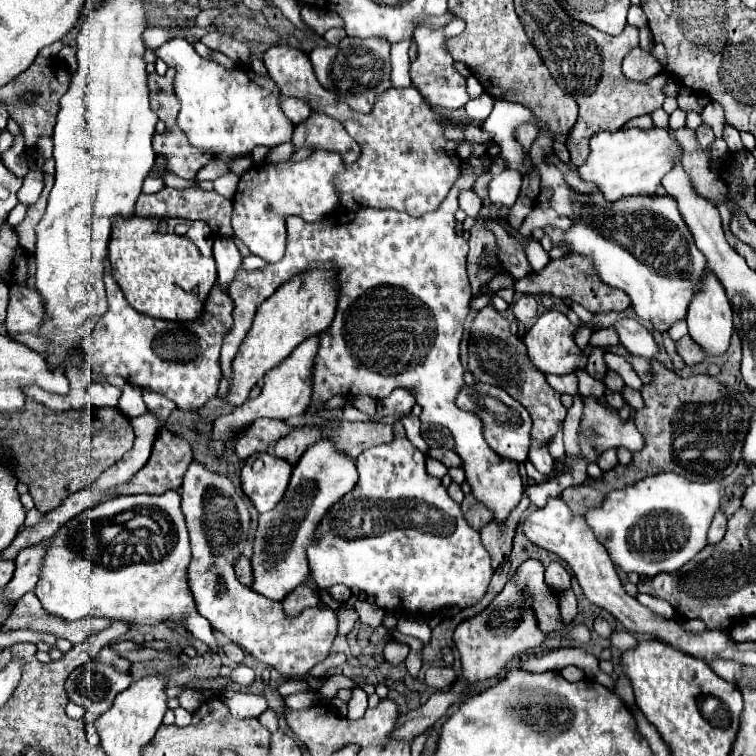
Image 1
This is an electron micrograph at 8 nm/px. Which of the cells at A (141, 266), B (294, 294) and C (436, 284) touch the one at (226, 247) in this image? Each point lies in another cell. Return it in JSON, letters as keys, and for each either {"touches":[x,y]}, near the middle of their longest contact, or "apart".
{"A":{"touches":[215,260]},"B":"apart","C":{"touches":[233,277]}}

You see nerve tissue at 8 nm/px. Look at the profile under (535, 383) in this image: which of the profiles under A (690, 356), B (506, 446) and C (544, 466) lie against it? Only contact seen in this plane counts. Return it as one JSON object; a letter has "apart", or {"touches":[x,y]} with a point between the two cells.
{"A":"apart","B":{"touches":[515,400]},"C":{"touches":[539,442]}}

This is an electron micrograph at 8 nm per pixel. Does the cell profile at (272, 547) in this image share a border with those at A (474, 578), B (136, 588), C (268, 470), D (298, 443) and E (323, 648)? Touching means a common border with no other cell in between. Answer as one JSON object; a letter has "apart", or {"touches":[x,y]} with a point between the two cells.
{"A":{"touches":[328,513]},"B":"apart","C":{"touches":[283,493]},"D":{"touches":[306,450]},"E":{"touches":[263,595]}}

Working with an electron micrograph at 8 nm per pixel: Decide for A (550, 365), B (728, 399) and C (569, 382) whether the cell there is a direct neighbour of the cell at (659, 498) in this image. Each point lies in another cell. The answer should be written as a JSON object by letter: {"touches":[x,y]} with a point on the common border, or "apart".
{"A":"apart","B":{"touches":[647,477]},"C":"apart"}

